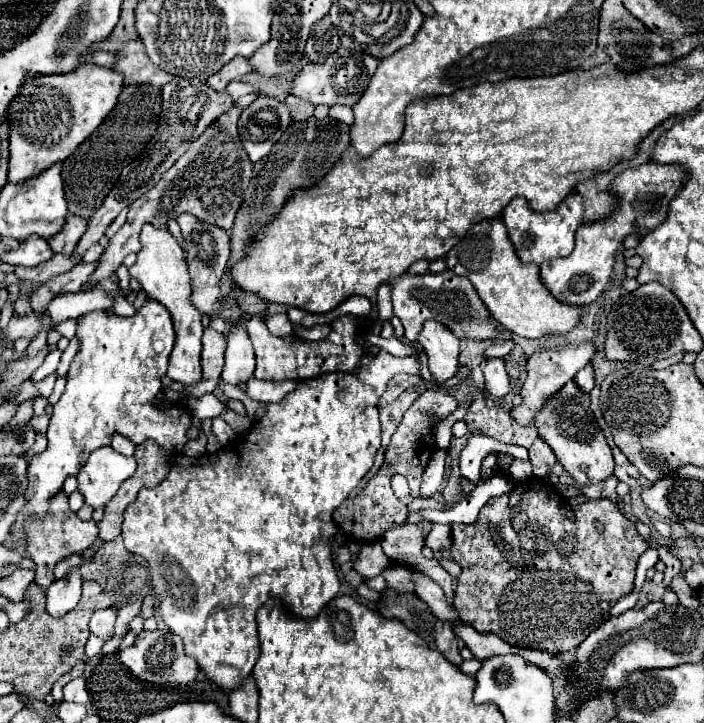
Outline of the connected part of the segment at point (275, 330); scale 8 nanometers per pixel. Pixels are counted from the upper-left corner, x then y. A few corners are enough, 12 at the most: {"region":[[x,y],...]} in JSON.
{"region":[[285,313],[265,319],[269,333],[275,337],[293,335],[293,323]]}

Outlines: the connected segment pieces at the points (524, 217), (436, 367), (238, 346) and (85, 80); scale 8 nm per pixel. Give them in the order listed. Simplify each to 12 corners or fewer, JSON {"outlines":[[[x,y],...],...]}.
{"outlines":[[[571,191],[545,213],[515,197],[503,221],[519,259],[571,255],[585,199]],[[425,321],[417,343],[437,381],[459,367],[459,339]],[[227,333],[221,379],[239,385],[253,377],[255,353],[249,333]],[[29,75],[9,105],[9,181],[67,159],[123,75]]]}

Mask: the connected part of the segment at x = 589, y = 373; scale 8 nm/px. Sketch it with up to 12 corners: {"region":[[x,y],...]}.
{"region":[[591,365],[575,375],[585,393],[593,389],[593,369]]}

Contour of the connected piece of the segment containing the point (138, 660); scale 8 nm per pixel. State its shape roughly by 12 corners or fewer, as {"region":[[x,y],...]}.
{"region":[[169,629],[143,631],[121,663],[141,681],[187,685],[195,659]]}

